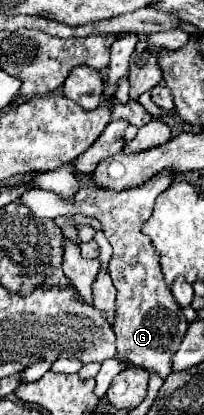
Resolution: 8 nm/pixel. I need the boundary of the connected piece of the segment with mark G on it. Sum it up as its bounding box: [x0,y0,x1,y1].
[18,172,188,380]

